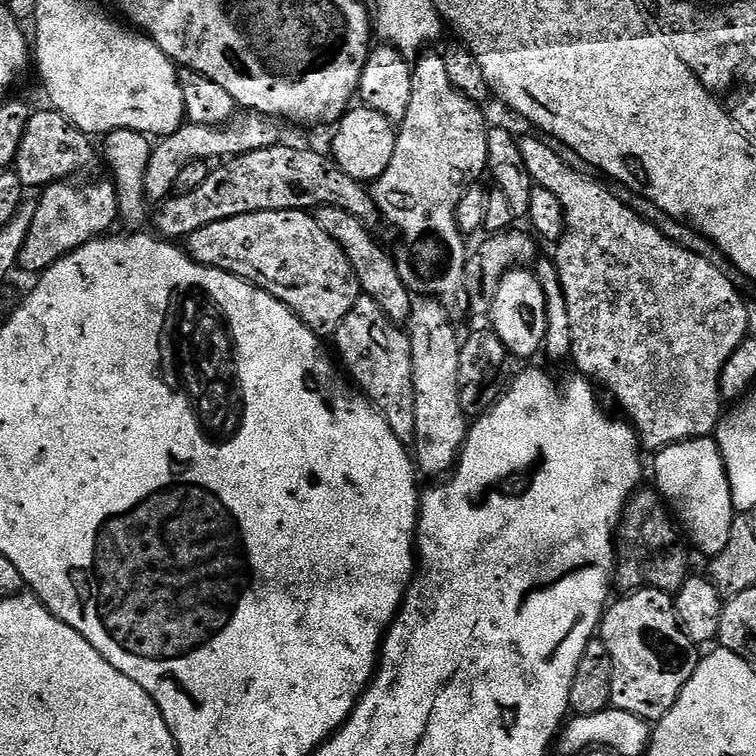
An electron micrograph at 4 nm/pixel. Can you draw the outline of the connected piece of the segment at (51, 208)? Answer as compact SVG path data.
M111 179L96 180L93 184L76 183L80 182L49 184L39 193L40 200L35 201L34 222L20 251L21 269L42 274L62 257L77 252L91 240L99 240L115 229L112 227L116 224L116 215L122 212L115 183Z

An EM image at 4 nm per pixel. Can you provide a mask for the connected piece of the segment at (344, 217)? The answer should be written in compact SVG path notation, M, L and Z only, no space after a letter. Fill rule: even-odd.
M334 206L315 209L314 222L322 230L322 234L330 234L330 238L334 238L334 242L338 242L338 246L346 254L346 258L350 262L350 266L360 283L361 293L369 296L371 300L376 300L378 306L395 324L407 325L412 319L412 309L414 307L413 293L409 292L402 282L393 253L389 249L387 252L372 237L375 236L373 229L367 228L362 221L354 218L354 214Z

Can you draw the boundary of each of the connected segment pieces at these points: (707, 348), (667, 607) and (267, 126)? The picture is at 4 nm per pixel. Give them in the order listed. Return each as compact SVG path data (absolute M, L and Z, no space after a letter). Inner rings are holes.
M528 136L519 141L522 154L522 162L525 170L529 172L530 178L534 181L537 189L554 194L564 211L564 233L560 235L558 243L555 245L556 269L560 275L560 285L562 294L566 294L566 310L570 310L570 334L572 335L572 355L571 363L576 363L575 371L579 375L592 381L593 385L605 388L614 399L620 403L620 408L625 412L627 423L636 429L636 435L640 438L640 443L645 449L659 450L669 448L672 444L677 444L683 440L696 440L700 436L711 437L715 433L716 425L722 419L720 404L722 397L720 394L720 379L722 378L722 366L738 350L738 346L749 335L748 332L748 308L744 305L744 300L740 297L738 289L732 285L732 280L716 264L711 264L704 256L699 256L696 252L691 252L688 248L683 248L680 244L675 244L672 240L667 240L658 229L652 224L647 224L634 209L628 204L623 204L610 189L607 183L599 184L595 180L597 177L583 176L576 168L571 168L558 153L551 143L543 139L535 140Z
M637 588L621 596L624 597L605 611L598 629L599 639L603 640L612 663L611 707L655 722L670 711L686 682L690 682L698 663L698 648L690 642L690 638L686 638L686 634L682 634L676 605L669 593L653 588Z
M240 114L228 121L222 128L198 126L187 122L181 124L174 134L161 136L155 141L150 162L144 165L144 195L149 201L163 202L173 195L178 174L195 160L225 161L241 156L250 150L262 150L281 143L281 125L271 119L255 114Z

